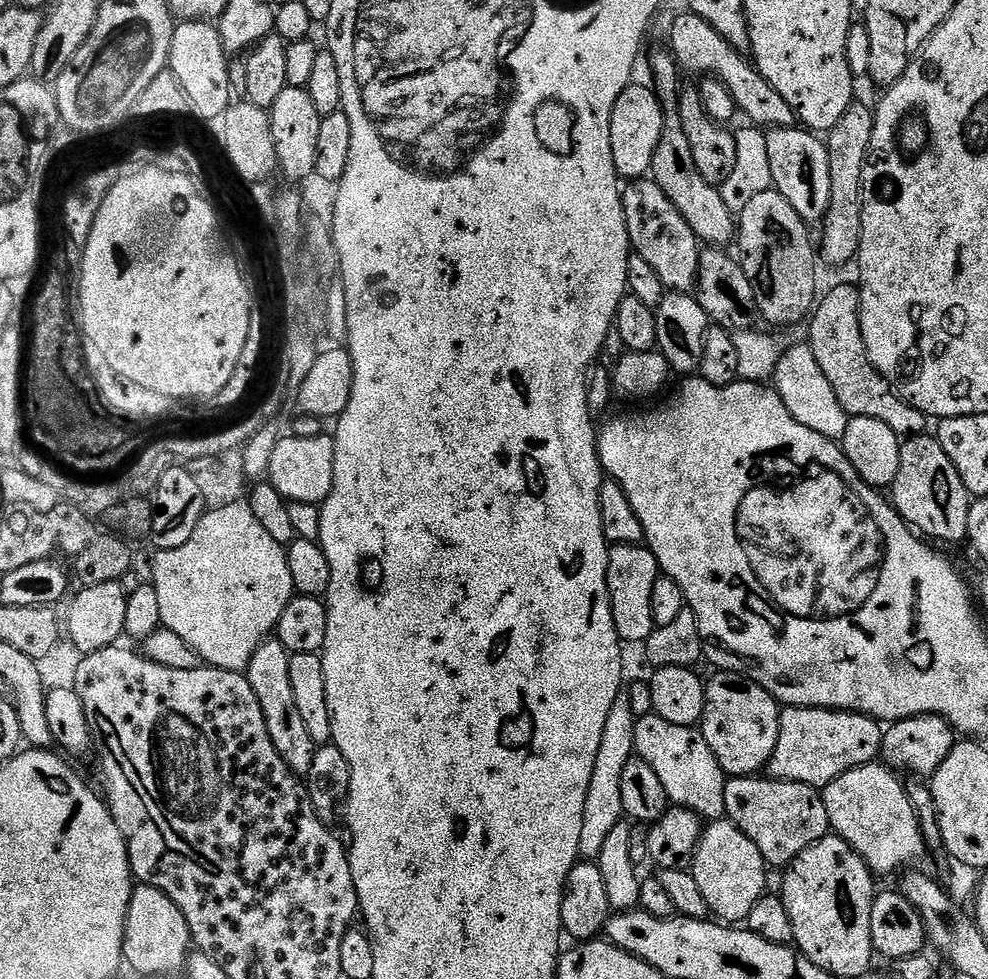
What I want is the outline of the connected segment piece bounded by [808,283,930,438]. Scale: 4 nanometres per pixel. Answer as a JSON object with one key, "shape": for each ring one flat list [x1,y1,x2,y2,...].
{"shape":[[855,283,840,284,828,293,819,297,814,311,811,313,810,334,808,344,818,365,826,374,834,395,838,398,842,409,849,417,878,418,878,422,886,422,890,430,894,430,902,438,923,436,929,417,910,406,891,386,884,381,884,375,872,365,866,354,866,346,860,329,860,289]]}

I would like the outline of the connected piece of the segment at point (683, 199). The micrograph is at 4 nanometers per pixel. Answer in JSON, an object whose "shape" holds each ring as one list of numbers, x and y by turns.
{"shape":[[671,51,656,52,652,56,652,80,654,91,664,111,662,122,662,138,658,138,658,150,654,150,650,179,655,182,674,202,678,214,686,218,690,230,694,230,697,240,708,246,728,246,738,236,738,220,729,206,722,200,717,185,706,182,702,174,698,174,698,165,694,163,694,153,690,151,690,141,686,138,686,130,682,130,680,117,680,94,682,91,682,69,676,63]]}

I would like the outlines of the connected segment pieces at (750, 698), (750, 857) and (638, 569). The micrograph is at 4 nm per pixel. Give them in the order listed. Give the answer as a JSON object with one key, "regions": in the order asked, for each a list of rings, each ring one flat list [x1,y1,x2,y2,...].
{"regions":[[[717,671,704,686,704,716,698,730,729,777,756,776,767,769,780,729,781,705,763,688,736,672]],[[727,818,711,821,701,831,690,871,694,882,698,882,698,890,702,890,702,898,706,898,709,913,728,926,747,921,750,910,754,910,754,902,766,895,764,887,768,884,769,869,762,854,758,854,758,846]],[[614,544,609,547,606,582,610,590,614,630,618,630,625,645,643,645,657,628,650,601,654,595,654,582,660,575,662,573,654,554,644,544]]]}

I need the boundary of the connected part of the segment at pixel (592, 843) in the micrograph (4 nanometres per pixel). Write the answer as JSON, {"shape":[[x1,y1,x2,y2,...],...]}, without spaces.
{"shape":[[621,690,614,706,610,706,610,715,606,717,606,727,602,730,602,746,598,746,598,758,594,761,594,775,590,777,590,790,586,790,586,810,582,814,582,842,580,855,585,861,592,862,602,854,602,845,614,826,624,819,622,806,622,770,626,762,634,759,636,743,634,730,638,717,631,710,630,694]]}

